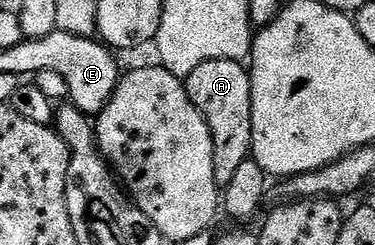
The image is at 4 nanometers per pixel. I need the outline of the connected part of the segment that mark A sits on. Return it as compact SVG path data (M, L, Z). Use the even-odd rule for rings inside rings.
M212 60L203 62L191 70L191 74L184 77L185 89L189 92L191 102L203 114L207 126L213 135L213 161L215 162L215 182L219 186L231 182L235 170L243 166L243 162L250 159L253 143L251 142L251 82L249 68L240 60Z

